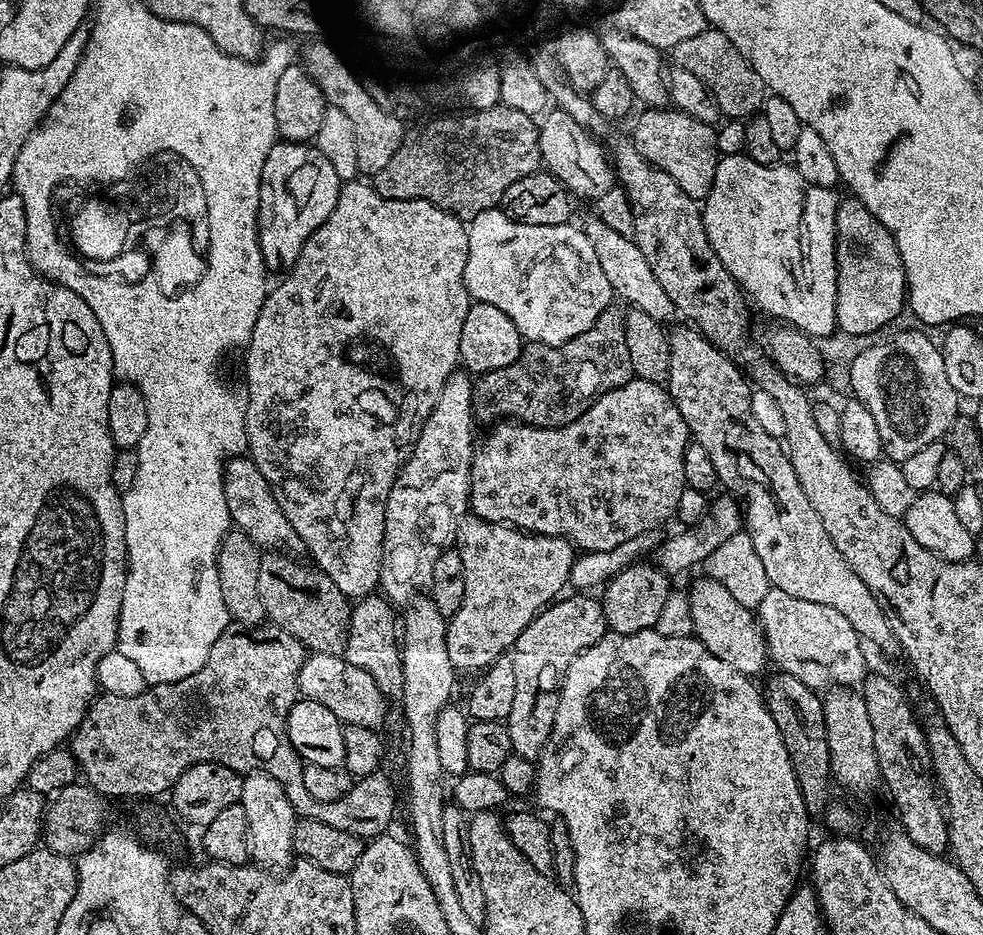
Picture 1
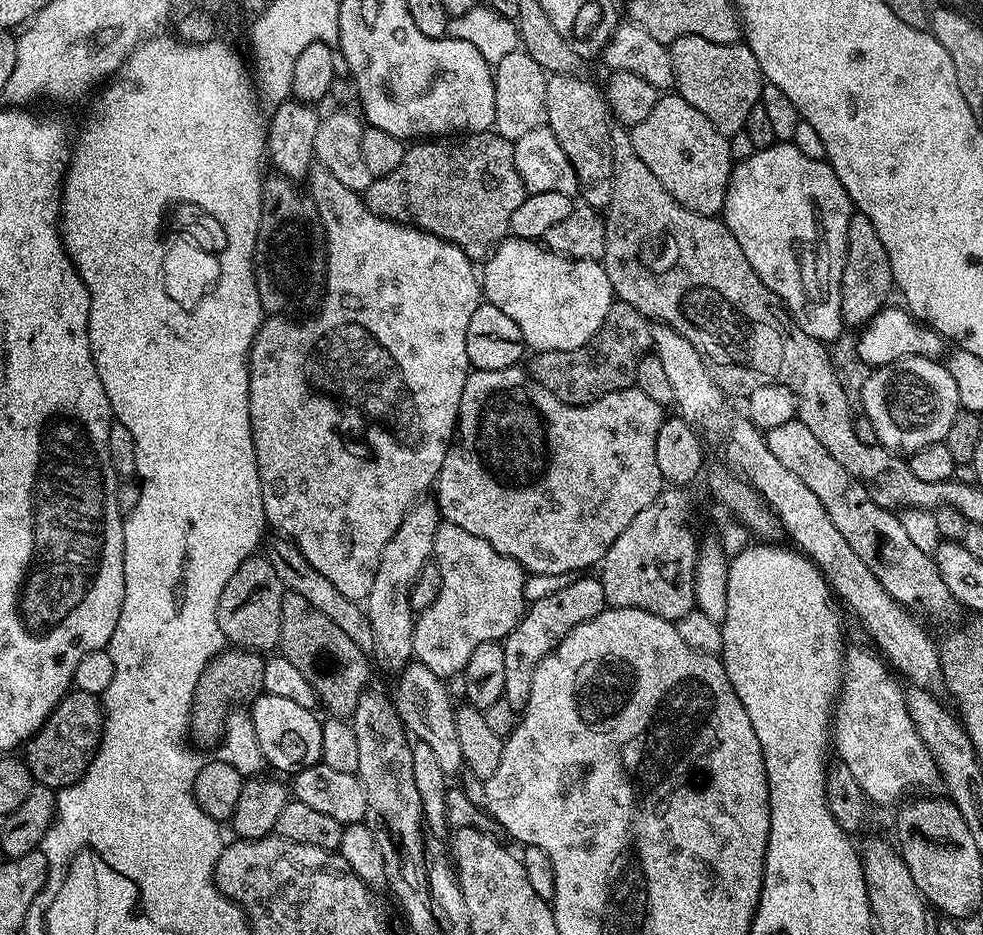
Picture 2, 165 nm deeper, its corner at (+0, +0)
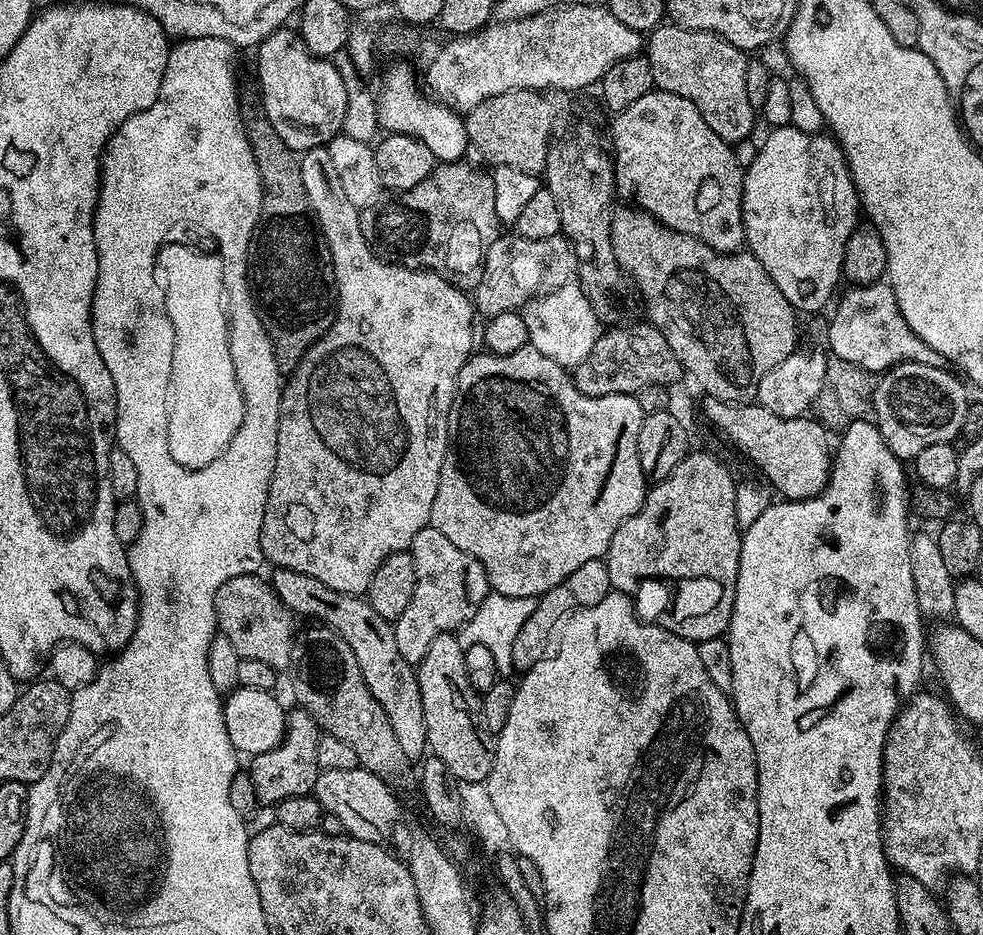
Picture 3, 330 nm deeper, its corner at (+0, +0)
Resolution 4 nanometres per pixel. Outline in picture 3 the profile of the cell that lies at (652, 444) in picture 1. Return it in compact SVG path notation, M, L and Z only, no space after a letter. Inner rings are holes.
M534 347L514 350L514 354L509 356L483 355L476 354L469 358L458 374L456 393L448 419L448 449L438 478L438 494L434 494L430 524L442 534L446 534L446 538L450 538L450 542L454 542L458 550L482 562L492 592L510 598L539 598L554 586L558 586L558 582L570 578L570 574L574 574L574 570L579 570L584 563L604 560L608 555L610 538L614 538L614 530L618 530L618 526L622 526L626 518L644 507L644 498L648 495L650 484L644 479L642 462L638 462L638 430L642 430L646 414L632 394L583 396L577 390L569 369L546 358L546 354Z

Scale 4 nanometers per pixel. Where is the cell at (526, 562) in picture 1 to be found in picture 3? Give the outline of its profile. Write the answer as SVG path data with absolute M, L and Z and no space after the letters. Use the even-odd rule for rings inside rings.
M429 526L418 530L410 551L416 571L414 598L410 598L410 606L402 610L394 627L398 654L402 654L408 664L418 666L426 650L430 650L430 642L434 642L438 634L455 633L464 627L467 620L474 618L478 606L482 606L482 602L490 595L490 589L482 562L458 550L458 546L454 546L454 542L450 542L450 538L436 528Z

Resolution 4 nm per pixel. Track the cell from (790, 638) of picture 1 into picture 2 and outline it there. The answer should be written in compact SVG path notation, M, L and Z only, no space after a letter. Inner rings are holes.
M860 648L854 649L853 652L851 649L847 653L844 662L844 682L840 686L840 695L834 705L834 752L835 755L836 752L840 755L837 756L839 763L850 766L850 774L854 774L858 786L862 786L864 795L873 805L899 805L905 797L912 794L907 792L912 792L915 788L935 789L932 787L935 784L939 785L942 780L930 750L918 736L918 730L910 718L910 710L904 697L905 689L900 688L899 683L901 684L901 681L893 675L889 665L879 655L871 656Z

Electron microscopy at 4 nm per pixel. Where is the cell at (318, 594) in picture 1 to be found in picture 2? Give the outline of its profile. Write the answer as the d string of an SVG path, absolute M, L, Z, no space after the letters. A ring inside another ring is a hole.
M285 591L282 598L282 630L280 631L279 651L310 682L316 692L317 701L332 718L351 717L358 706L362 694L369 691L368 679L372 668L368 665L369 653L363 652L354 644L348 634L344 634L326 614L306 602L301 594Z

